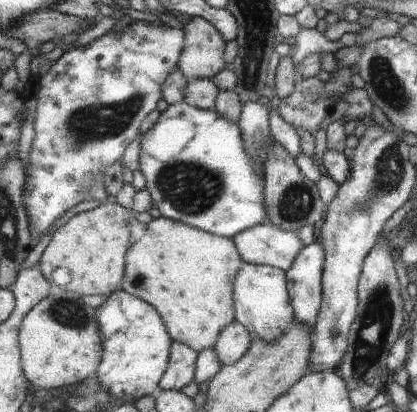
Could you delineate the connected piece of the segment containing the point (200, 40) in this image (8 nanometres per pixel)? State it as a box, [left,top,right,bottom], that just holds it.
[179,17,229,80]

